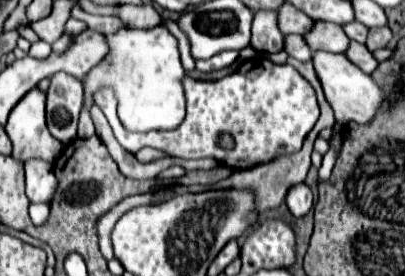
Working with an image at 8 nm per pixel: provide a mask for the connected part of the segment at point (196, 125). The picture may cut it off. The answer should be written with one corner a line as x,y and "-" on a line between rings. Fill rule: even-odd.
267,57
243,61
235,73
225,75
219,81
197,81
185,77
185,97
187,117
183,125
175,131
149,131
147,135
131,133
121,125
111,91
99,91
95,95
95,105
105,113
117,141
131,153
137,153
143,147
155,147
179,159
211,157
231,169
247,169
299,151
303,139
319,117
313,87
291,65
275,65
-
219,133
231,133
235,147
221,149
217,145

